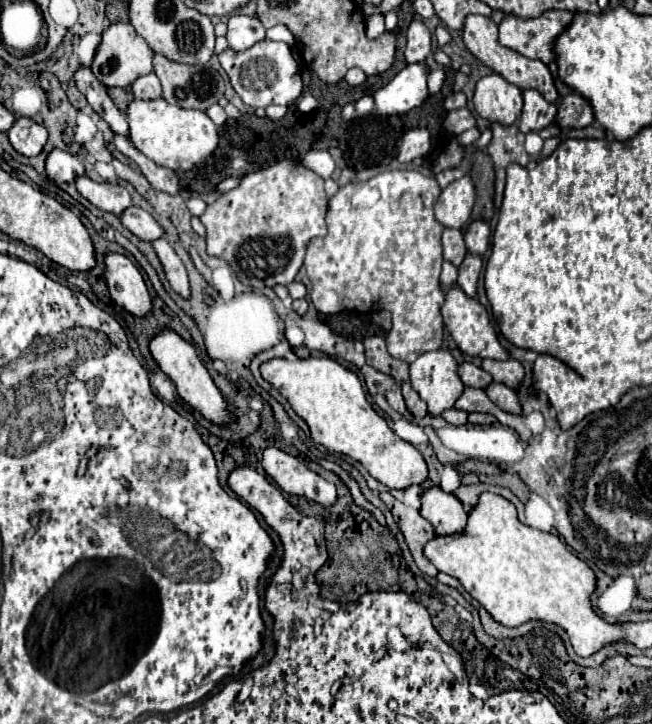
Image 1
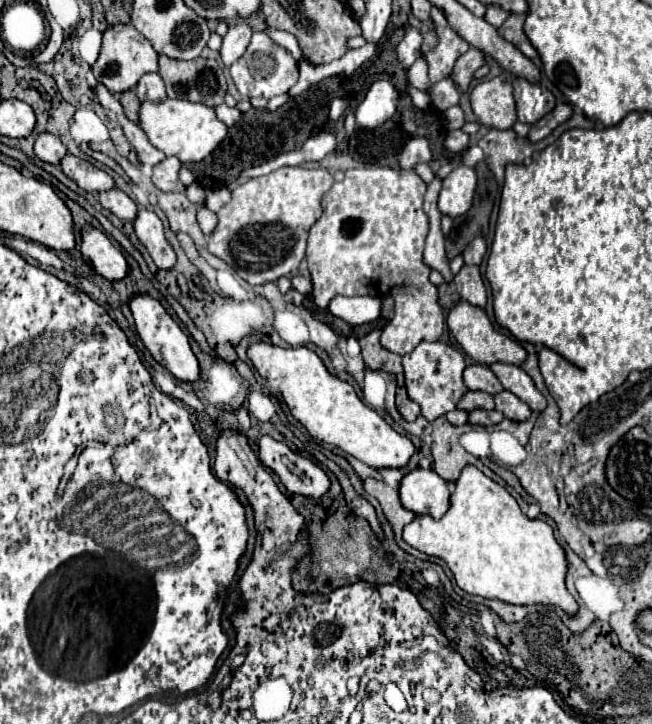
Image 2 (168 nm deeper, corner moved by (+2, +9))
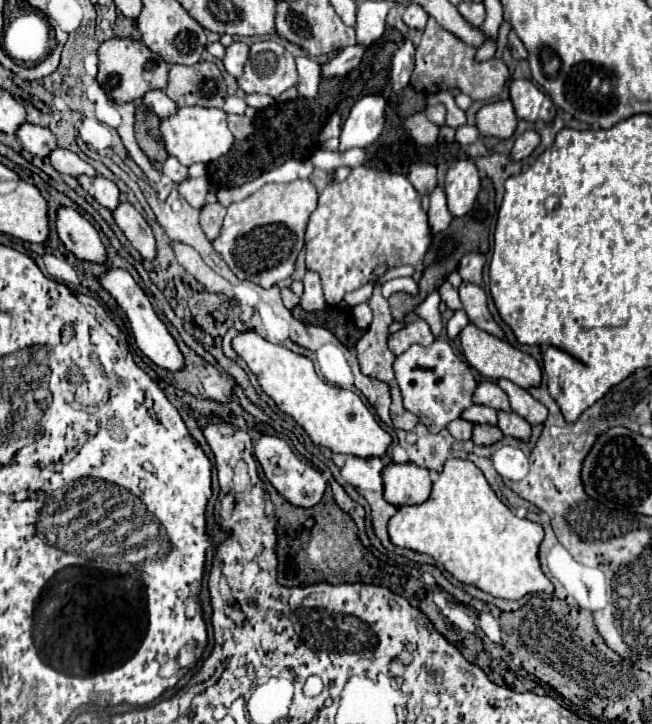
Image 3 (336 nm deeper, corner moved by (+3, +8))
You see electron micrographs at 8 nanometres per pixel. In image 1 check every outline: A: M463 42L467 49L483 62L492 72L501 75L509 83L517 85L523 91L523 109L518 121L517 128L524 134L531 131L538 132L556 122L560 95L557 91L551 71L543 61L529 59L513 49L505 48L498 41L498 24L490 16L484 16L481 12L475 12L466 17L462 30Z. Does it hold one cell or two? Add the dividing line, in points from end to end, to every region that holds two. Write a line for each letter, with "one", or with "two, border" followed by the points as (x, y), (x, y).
A: two, border (523, 91), (527, 88), (536, 88), (549, 102), (557, 104)

